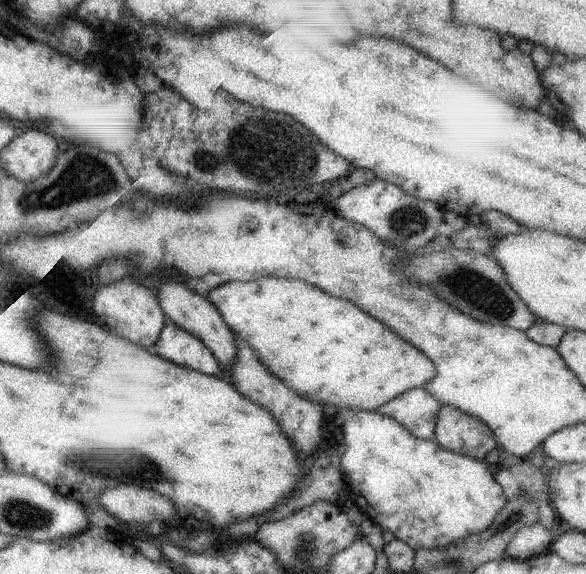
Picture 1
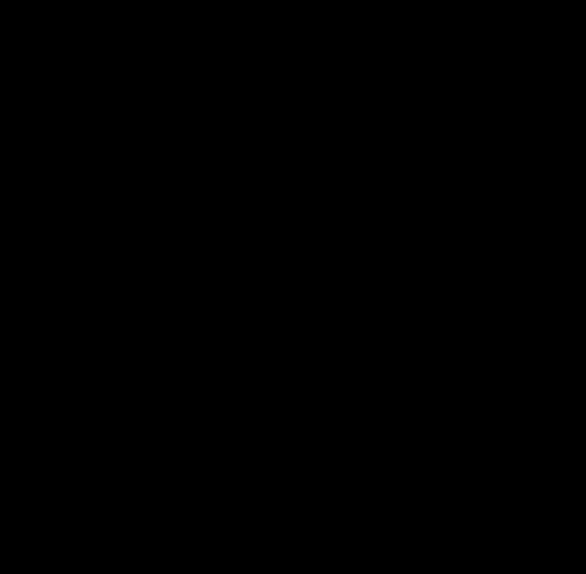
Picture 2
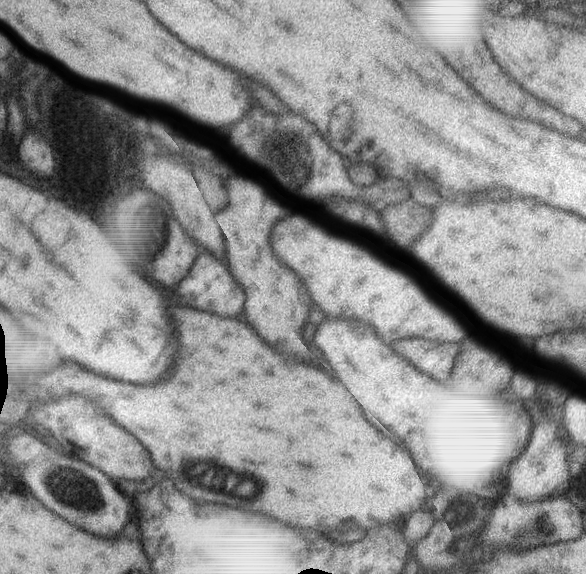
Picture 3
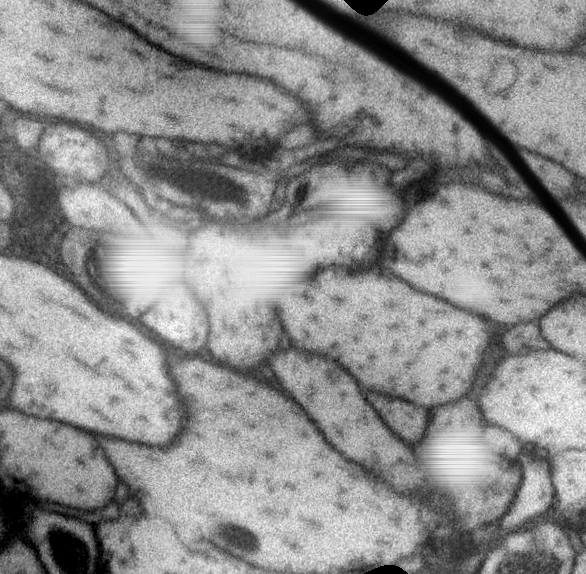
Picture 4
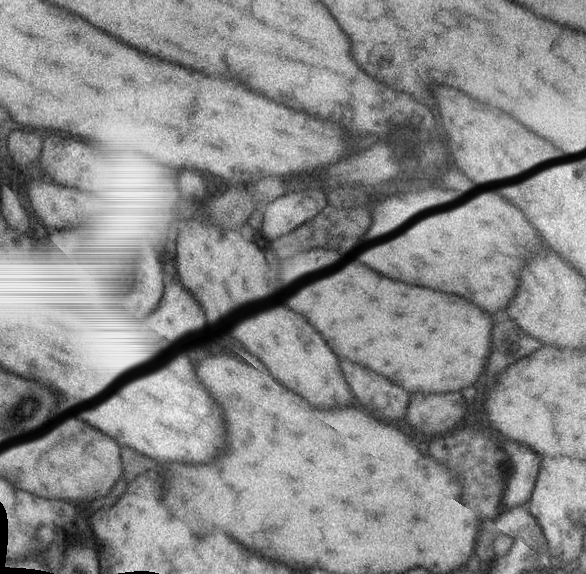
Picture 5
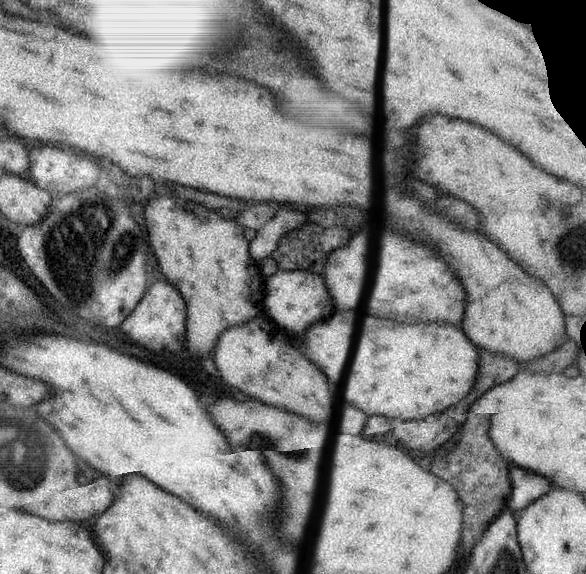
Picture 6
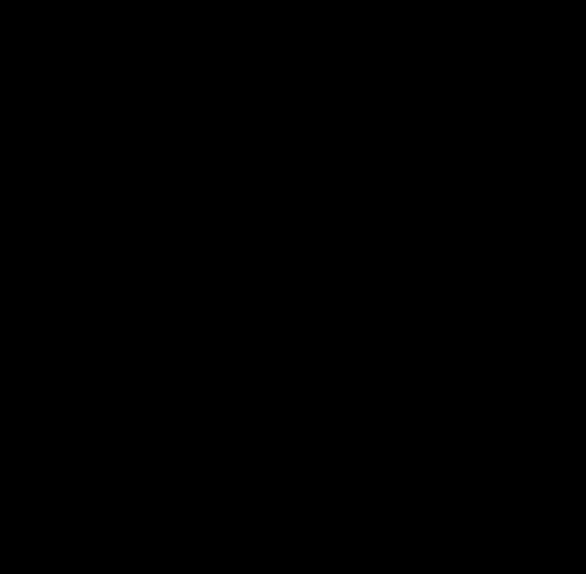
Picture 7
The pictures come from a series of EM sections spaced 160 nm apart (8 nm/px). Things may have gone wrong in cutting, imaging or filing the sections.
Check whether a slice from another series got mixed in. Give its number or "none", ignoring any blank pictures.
none

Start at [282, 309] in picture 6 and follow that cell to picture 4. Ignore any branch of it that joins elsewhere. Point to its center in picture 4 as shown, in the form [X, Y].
[345, 242]

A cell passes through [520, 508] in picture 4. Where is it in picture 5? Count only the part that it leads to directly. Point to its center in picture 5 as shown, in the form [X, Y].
[525, 463]

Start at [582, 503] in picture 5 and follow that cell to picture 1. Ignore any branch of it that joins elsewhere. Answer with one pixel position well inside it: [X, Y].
[577, 444]

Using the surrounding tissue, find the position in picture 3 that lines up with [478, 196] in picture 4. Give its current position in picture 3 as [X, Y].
[479, 191]

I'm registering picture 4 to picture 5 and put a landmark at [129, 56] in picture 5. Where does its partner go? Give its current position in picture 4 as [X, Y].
[143, 47]

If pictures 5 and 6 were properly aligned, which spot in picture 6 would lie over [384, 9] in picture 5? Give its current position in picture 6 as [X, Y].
[371, 30]

